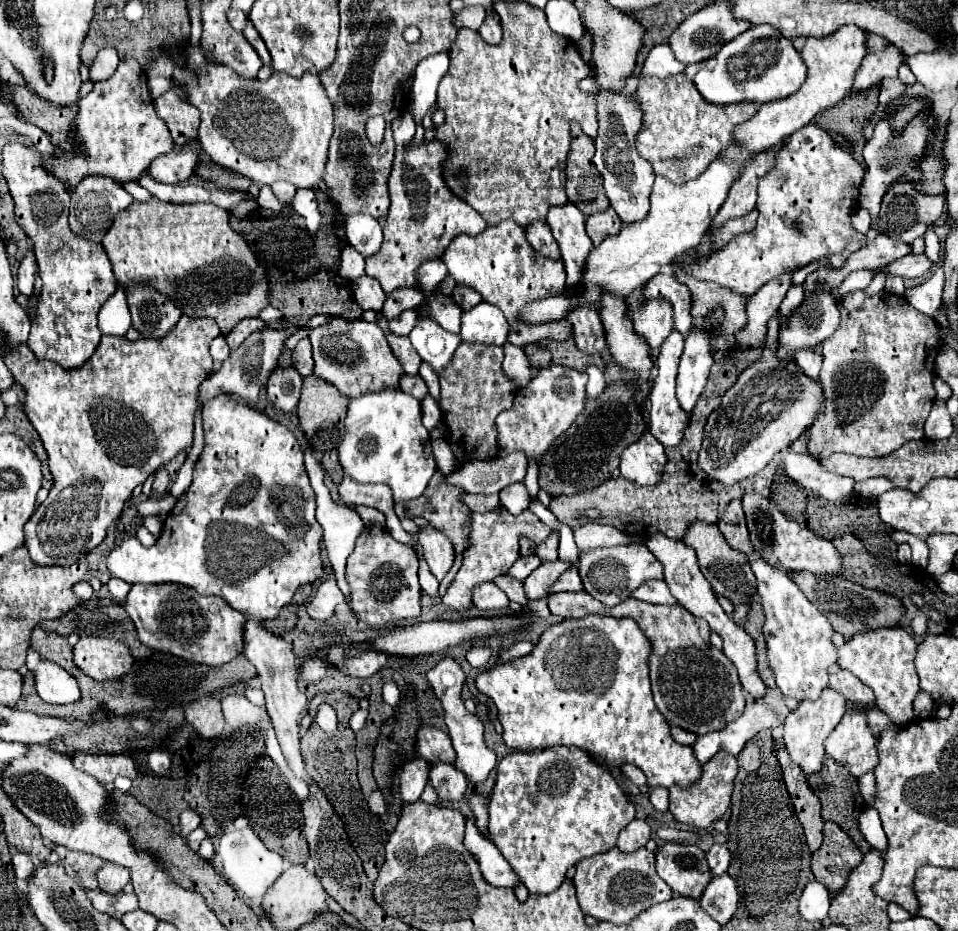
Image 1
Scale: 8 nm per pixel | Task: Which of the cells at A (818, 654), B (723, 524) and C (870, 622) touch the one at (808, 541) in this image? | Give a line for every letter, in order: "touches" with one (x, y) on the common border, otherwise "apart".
A: touches (771, 564)
B: touches (747, 527)
C: touches (815, 573)

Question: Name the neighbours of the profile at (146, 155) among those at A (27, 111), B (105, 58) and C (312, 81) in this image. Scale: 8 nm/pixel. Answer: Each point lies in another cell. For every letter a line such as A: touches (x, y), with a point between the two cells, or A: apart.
A: touches (68, 133)
B: touches (110, 76)
C: touches (148, 88)

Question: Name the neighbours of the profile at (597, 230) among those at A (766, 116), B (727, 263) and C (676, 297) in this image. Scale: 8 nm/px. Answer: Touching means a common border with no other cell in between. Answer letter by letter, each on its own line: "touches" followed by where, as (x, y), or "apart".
A: touches (602, 240)
B: apart
C: apart

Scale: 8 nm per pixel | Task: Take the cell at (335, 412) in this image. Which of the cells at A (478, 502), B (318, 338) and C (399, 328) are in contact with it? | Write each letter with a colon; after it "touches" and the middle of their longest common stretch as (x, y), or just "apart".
A: apart
B: touches (332, 385)
C: apart

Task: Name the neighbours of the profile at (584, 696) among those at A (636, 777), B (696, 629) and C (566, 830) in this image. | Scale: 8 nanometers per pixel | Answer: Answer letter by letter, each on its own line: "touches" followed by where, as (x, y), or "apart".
A: touches (639, 768)
B: touches (649, 655)
C: touches (566, 746)

